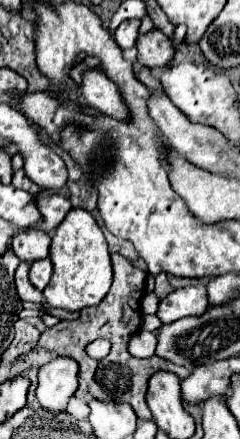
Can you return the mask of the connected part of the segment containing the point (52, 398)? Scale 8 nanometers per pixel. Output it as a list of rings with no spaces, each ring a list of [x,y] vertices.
[[[53,358],[39,368],[37,400],[45,410],[67,410],[69,398],[77,392],[79,366],[71,358]]]

